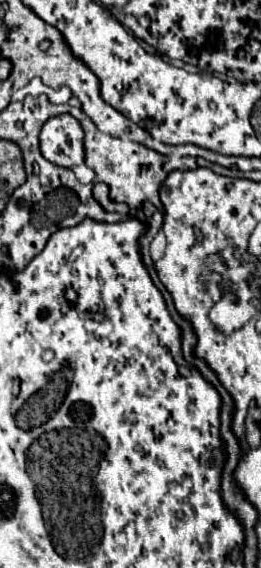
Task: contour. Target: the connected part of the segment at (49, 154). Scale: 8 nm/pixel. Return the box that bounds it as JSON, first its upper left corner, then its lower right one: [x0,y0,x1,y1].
[41,114,85,168]

